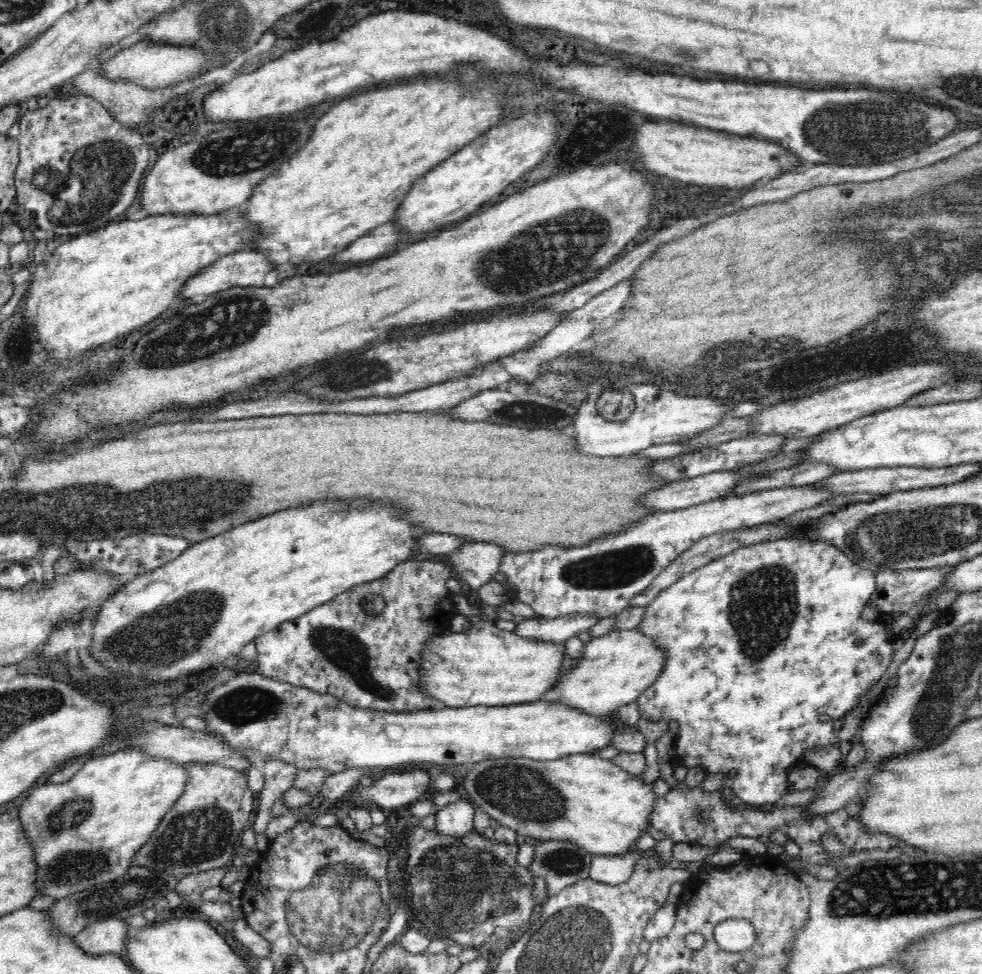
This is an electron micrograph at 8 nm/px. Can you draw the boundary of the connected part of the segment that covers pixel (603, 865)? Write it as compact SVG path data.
M638 850L640 853L623 853L618 855L593 855L589 870L589 877L592 880L606 884L620 884L626 882L633 873L635 862L642 857L644 850Z

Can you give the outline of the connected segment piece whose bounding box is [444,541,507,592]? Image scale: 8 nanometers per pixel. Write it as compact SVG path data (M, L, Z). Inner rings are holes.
M474 541L466 543L457 551L444 555L450 562L453 572L459 580L464 580L475 592L483 584L494 581L492 576L499 572L502 557L507 553L494 543Z

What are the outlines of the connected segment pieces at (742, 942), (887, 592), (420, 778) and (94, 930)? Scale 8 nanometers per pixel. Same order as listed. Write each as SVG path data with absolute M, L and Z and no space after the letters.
M731 918L718 923L713 930L718 948L726 952L748 952L756 942L756 929L750 921Z
M936 566L934 568L918 568L906 570L881 570L876 573L876 588L868 600L868 608L876 608L880 613L902 613L915 610L917 616L925 614L931 607L927 598L933 593L945 579L945 576L951 571L951 566Z
M420 770L404 774L383 772L375 781L354 785L352 800L356 804L373 802L380 809L397 809L421 800L431 784L429 774Z
M106 918L89 924L73 936L75 944L90 956L119 954L126 948L128 923L122 918Z

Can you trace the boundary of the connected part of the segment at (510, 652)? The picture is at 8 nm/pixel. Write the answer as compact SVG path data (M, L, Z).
M452 593L454 611L457 614L467 616L472 628L467 632L452 632L442 630L432 634L432 640L422 650L422 660L420 660L420 689L424 690L424 695L438 699L446 704L446 707L504 707L510 705L520 705L540 701L554 686L556 686L557 676L564 672L563 662L566 654L565 644L540 643L540 641L522 639L522 637L498 630L493 624L493 620L488 616L478 613L476 604L467 599Z

